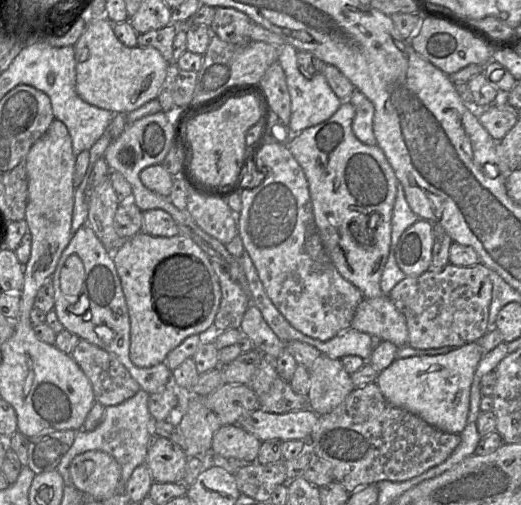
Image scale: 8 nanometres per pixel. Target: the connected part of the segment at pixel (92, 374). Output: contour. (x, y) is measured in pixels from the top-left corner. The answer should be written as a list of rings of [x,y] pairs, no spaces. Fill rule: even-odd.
[[[80,339],[70,355],[90,381],[95,402],[104,407],[119,405],[141,389],[114,354],[86,340]]]

